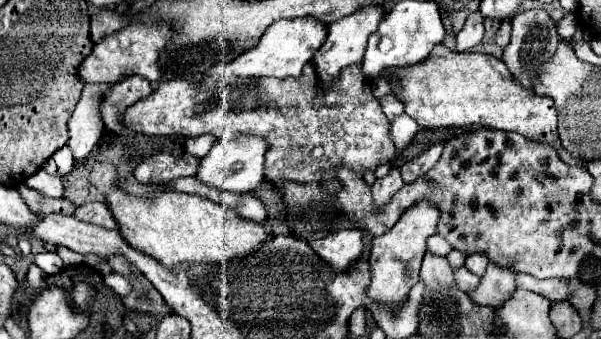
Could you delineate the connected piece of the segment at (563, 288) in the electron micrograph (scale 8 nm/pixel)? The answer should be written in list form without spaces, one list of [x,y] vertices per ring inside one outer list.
[[[518,273],[516,283],[518,283],[520,287],[530,289],[530,291],[548,295],[548,297],[554,299],[554,301],[566,301],[566,299],[570,299],[570,295],[572,295],[572,285],[570,285],[570,281],[562,281],[562,279],[536,279],[536,277]]]

